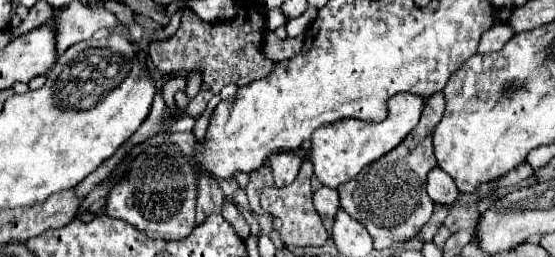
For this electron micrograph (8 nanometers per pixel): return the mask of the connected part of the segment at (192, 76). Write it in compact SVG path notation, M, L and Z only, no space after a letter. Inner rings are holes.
M190 72L190 74L188 74L188 78L186 78L186 82L188 82L186 94L188 94L190 98L194 98L194 96L198 94L198 90L200 90L200 82L202 82L200 74L198 74L198 72Z

